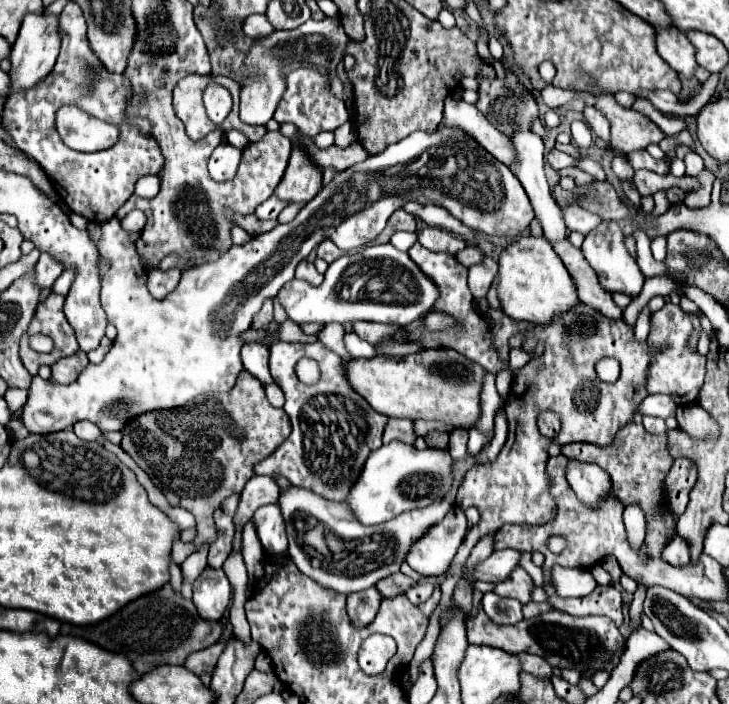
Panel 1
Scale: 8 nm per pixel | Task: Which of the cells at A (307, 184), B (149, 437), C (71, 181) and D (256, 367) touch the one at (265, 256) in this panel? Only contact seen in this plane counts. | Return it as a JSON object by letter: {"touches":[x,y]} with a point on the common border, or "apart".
{"A":{"touches":[313,197]},"B":{"touches":[185,403]},"C":{"touches":[107,221]},"D":{"touches":[241,357]}}

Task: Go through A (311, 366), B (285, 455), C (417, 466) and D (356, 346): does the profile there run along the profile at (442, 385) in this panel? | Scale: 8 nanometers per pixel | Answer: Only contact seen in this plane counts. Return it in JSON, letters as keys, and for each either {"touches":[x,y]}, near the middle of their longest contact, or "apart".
{"A":"apart","B":{"touches":[360,394]},"C":"apart","D":{"touches":[365,358]}}

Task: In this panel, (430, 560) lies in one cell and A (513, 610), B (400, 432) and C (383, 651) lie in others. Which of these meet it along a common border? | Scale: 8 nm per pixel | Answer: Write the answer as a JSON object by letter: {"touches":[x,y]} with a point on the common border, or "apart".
{"A":"apart","B":"apart","C":"apart"}

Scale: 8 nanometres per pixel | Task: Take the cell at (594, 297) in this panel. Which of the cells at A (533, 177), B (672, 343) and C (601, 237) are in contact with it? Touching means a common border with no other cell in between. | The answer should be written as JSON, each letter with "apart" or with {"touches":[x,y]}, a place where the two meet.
{"A":{"touches":[560,240]},"B":"apart","C":{"touches":[594,271]}}

